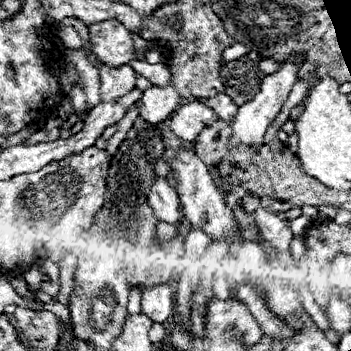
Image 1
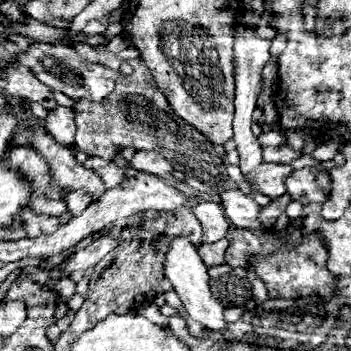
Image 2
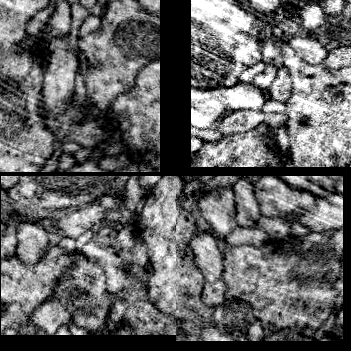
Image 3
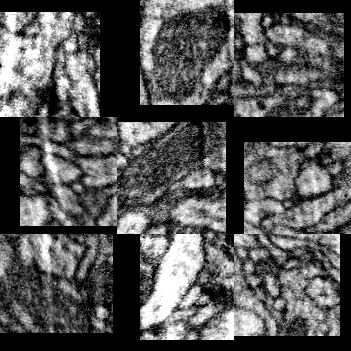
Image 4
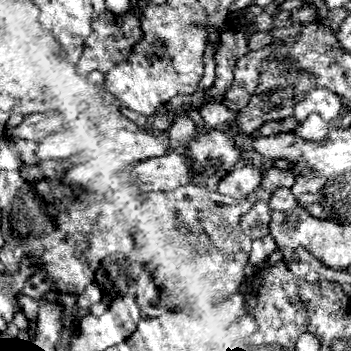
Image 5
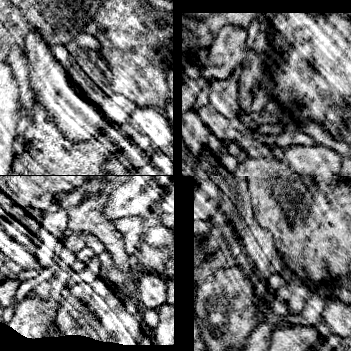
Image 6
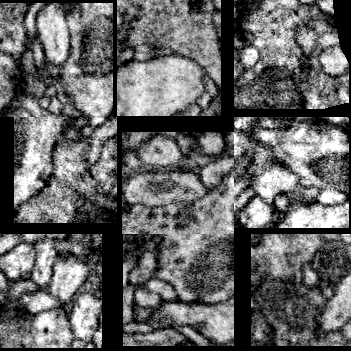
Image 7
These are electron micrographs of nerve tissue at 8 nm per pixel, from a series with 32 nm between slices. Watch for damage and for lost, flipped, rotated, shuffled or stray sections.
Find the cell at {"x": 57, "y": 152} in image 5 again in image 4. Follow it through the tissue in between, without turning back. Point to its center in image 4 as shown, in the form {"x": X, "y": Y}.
{"x": 101, "y": 171}

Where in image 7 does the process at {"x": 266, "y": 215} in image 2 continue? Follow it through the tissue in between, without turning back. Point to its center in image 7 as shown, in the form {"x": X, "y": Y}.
{"x": 35, "y": 302}

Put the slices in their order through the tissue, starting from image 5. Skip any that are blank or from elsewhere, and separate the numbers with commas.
5, 3, 7, 6, 1, 2, 4

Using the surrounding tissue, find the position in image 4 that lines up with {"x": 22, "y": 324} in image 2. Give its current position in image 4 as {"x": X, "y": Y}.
{"x": 308, "y": 297}

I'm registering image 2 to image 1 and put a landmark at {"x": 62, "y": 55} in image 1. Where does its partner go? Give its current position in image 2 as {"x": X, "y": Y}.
{"x": 314, "y": 139}

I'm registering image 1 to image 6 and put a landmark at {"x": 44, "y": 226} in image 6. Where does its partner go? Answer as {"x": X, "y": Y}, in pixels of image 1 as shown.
{"x": 286, "y": 230}

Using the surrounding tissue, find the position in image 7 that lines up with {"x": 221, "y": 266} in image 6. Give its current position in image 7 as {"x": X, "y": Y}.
{"x": 100, "y": 188}

